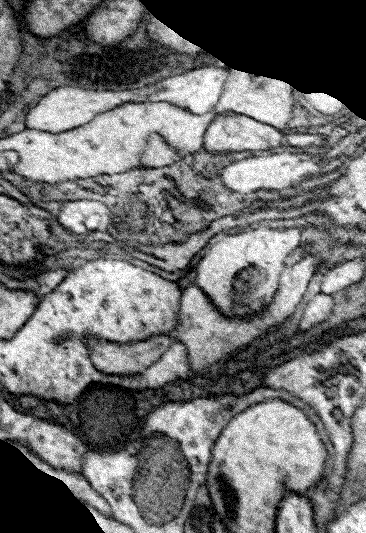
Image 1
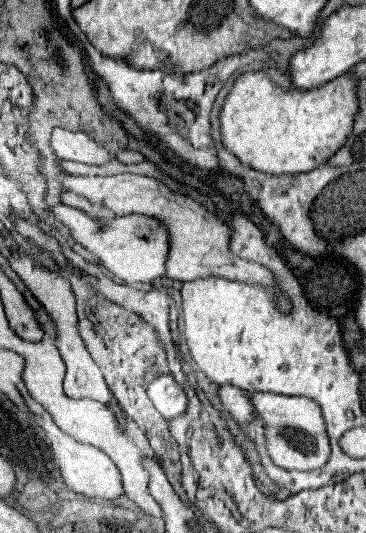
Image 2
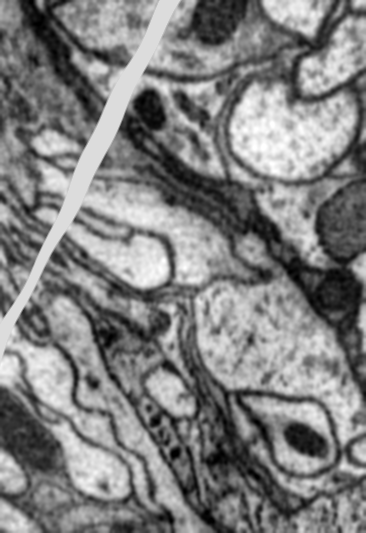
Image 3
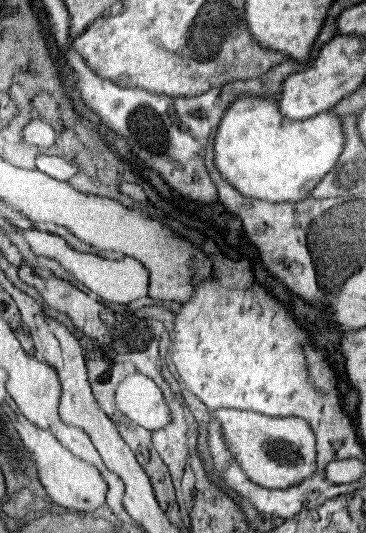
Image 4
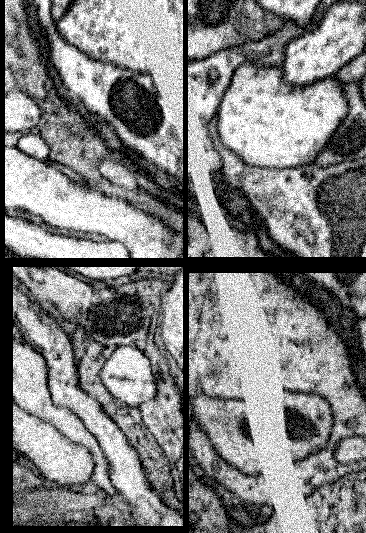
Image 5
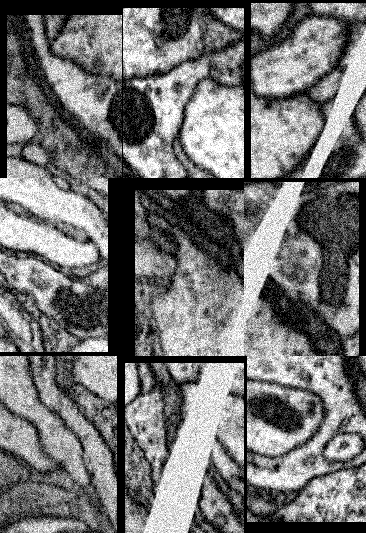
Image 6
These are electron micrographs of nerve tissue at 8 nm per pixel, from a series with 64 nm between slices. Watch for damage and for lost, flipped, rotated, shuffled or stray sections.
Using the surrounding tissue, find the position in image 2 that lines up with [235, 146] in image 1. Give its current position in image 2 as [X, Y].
[36, 310]

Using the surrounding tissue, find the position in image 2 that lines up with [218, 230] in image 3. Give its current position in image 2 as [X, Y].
[207, 225]

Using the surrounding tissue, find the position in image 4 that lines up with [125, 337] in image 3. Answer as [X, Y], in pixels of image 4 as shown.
[108, 350]

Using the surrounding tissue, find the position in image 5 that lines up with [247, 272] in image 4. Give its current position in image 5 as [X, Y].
[259, 236]

